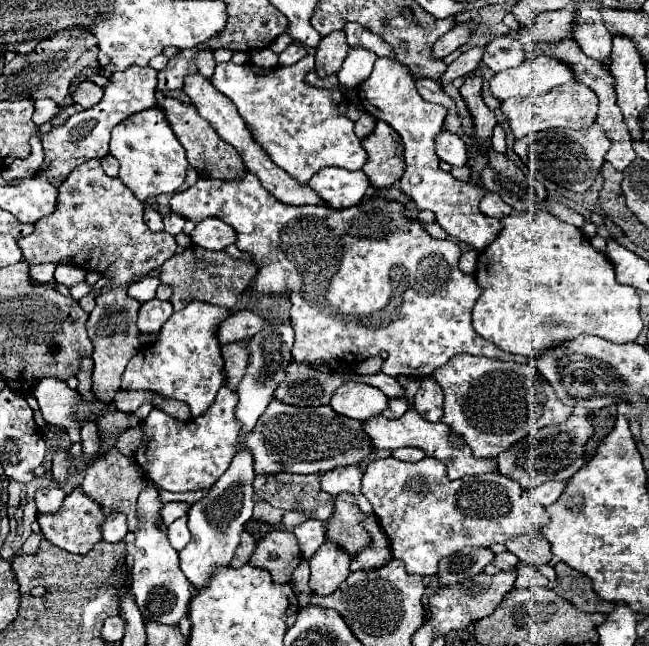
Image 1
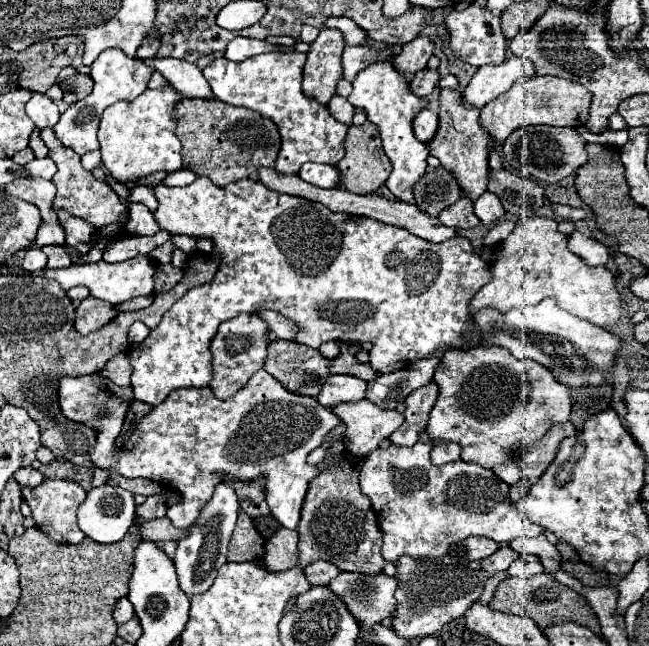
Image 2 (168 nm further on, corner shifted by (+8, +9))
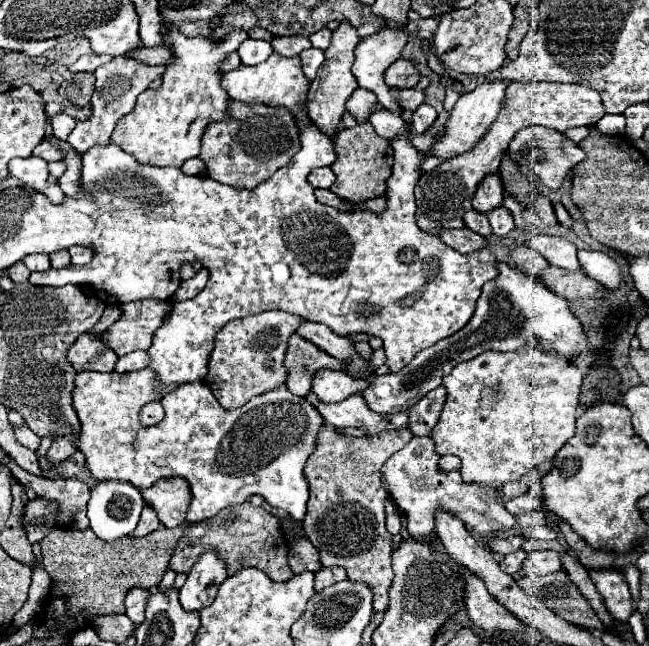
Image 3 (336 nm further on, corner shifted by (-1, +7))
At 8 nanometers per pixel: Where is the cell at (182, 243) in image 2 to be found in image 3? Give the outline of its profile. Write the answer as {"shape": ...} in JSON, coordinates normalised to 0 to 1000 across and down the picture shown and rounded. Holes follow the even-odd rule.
{"shape":[[[313,413],[310,420],[300,423],[300,429],[288,432],[288,435],[282,435],[282,438],[276,441],[276,447],[270,450],[267,463],[270,463],[270,466],[288,466],[288,463],[297,463],[297,460],[316,444],[319,432],[322,432],[322,420]]]}

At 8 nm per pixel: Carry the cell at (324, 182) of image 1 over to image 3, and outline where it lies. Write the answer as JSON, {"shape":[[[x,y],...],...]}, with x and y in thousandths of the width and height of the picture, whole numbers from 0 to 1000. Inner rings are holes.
{"shape":[[[495,259],[476,268],[476,283],[482,289],[495,289],[495,293],[507,293],[516,283],[516,268],[510,265],[510,259]]]}

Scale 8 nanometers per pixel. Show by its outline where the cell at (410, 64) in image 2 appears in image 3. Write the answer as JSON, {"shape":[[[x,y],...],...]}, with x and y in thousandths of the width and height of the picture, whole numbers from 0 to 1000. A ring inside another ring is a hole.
{"shape":[[[612,91],[596,110],[593,110],[593,128],[599,135],[615,135],[615,138],[630,138],[639,135],[649,122],[649,113],[643,101],[630,91]]]}

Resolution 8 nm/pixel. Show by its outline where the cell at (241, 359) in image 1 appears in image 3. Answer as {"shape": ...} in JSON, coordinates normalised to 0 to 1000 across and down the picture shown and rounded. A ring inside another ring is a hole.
{"shape":[[[405,481],[396,488],[353,497],[331,522],[331,540],[322,556],[322,577],[313,587],[337,618],[341,630],[365,633],[387,615],[439,593],[439,540],[445,522],[467,494],[433,481]]]}

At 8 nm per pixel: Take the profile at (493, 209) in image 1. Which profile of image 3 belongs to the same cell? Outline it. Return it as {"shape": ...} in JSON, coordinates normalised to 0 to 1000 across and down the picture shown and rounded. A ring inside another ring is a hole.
{"shape":[[[763,320],[757,324],[753,330],[747,330],[757,351],[760,351],[760,364],[769,364],[769,367],[778,367],[784,358],[794,354],[794,342],[790,342],[790,333],[781,320]]]}

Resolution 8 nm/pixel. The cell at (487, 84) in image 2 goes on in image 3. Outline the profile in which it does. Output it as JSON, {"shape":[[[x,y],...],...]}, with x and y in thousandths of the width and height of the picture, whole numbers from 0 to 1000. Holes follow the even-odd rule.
{"shape":[[[747,125],[732,141],[710,147],[710,153],[701,159],[701,166],[695,172],[695,181],[692,181],[692,190],[686,200],[686,212],[680,212],[680,218],[670,221],[664,240],[676,243],[676,246],[692,246],[692,243],[723,234],[741,215],[741,209],[747,209],[753,193],[766,184],[781,132],[784,132],[784,125]]]}

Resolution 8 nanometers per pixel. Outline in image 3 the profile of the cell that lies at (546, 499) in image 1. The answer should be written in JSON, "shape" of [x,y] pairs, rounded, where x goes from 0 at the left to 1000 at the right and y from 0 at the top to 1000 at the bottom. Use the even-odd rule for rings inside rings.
{"shape":[[[815,757],[812,763],[784,772],[784,776],[778,779],[778,785],[781,785],[781,791],[790,794],[790,797],[806,797],[806,794],[812,794],[812,791],[834,788],[837,779],[834,779],[834,772],[827,769],[827,763],[824,763],[821,757]]]}

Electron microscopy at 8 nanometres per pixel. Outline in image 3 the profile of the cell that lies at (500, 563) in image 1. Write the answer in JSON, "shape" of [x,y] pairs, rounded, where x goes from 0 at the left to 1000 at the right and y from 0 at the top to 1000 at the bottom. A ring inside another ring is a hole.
{"shape":[[[797,850],[797,853],[784,856],[784,859],[778,859],[778,862],[769,868],[769,878],[772,878],[778,887],[790,890],[790,887],[797,887],[797,884],[803,881],[809,862],[812,862],[812,856],[809,856],[806,850]]]}

